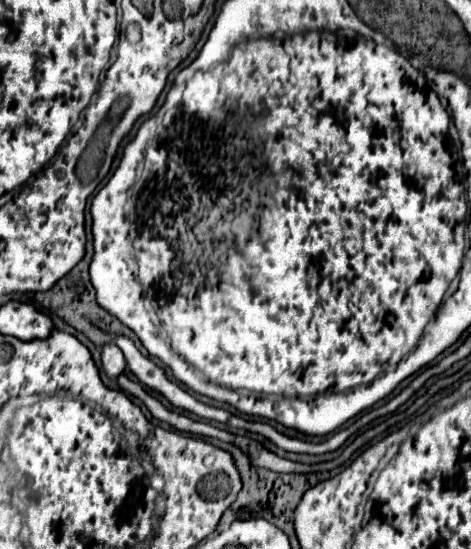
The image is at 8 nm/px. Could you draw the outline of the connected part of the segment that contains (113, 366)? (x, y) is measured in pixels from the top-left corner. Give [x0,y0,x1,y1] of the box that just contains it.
[102,344,126,380]

